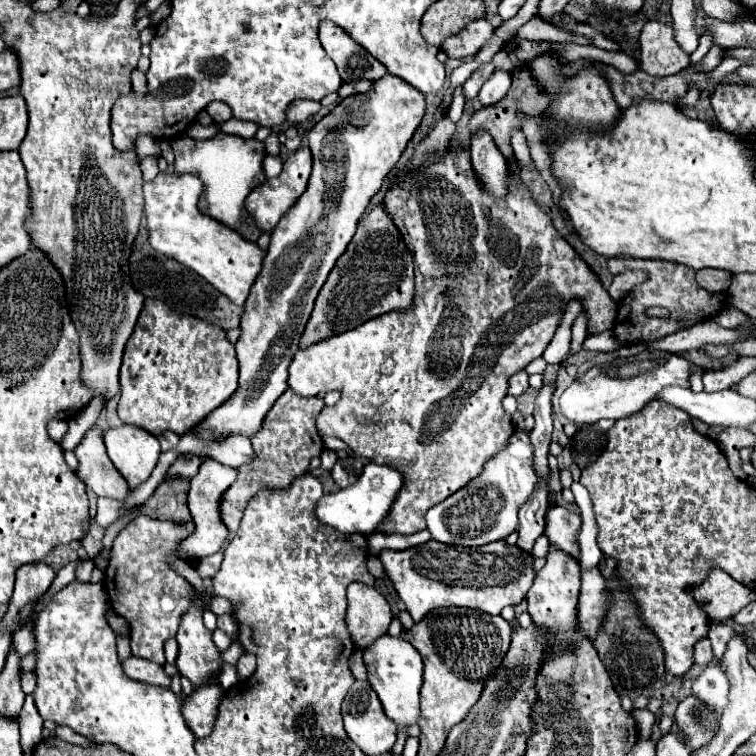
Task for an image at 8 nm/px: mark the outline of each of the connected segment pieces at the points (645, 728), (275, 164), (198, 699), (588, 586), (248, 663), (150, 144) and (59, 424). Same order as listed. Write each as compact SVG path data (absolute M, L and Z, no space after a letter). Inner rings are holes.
M645 708L645 710L633 710L631 714L633 714L635 722L637 722L639 738L647 740L647 738L651 736L651 728L653 728L653 724L655 724L655 714L653 714L651 710L647 710L647 708Z
M265 154L265 160L263 160L263 170L265 170L265 176L267 178L273 178L281 172L281 166L283 166L283 160L277 156L271 156L271 154Z
M209 684L199 688L189 696L189 702L185 702L185 720L189 720L191 730L197 738L207 738L213 732L219 702L223 698L223 688Z
M593 568L581 576L581 594L579 594L579 628L585 636L591 640L595 638L601 616L605 614L605 580L599 572L599 568Z
M243 654L243 656L239 658L239 662L237 662L237 672L239 672L239 676L245 680L245 678L249 678L249 676L253 674L253 670L255 670L255 658L253 658L251 654Z
M151 134L139 136L135 148L137 148L139 160L141 160L143 156L159 156L159 146L157 146L157 142L155 142L155 138L153 138Z
M53 420L53 422L49 422L47 430L49 430L49 436L51 436L55 442L61 442L61 438L63 438L65 432L67 432L67 422L63 422L63 420Z

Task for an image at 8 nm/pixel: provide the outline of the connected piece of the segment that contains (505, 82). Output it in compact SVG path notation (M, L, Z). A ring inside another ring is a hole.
M495 70L495 74L489 78L489 82L485 82L483 88L479 90L477 100L483 106L493 106L505 98L509 86L511 86L511 74L505 70Z

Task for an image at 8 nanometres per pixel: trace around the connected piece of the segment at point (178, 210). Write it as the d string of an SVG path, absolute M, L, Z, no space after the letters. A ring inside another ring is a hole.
M159 172L155 180L143 182L149 244L155 252L187 266L237 306L243 306L249 296L249 288L261 270L265 252L261 252L257 244L243 240L227 226L221 226L221 222L201 214L197 204L202 192L203 182L193 174Z

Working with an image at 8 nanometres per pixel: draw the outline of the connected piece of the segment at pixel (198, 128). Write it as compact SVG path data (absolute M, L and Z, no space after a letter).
M199 122L191 124L191 126L189 126L189 130L187 130L187 134L189 134L189 136L193 136L193 138L199 138L199 140L207 140L207 138L213 138L217 132L219 132L219 130L215 128L215 124L209 124L209 126L201 126Z

